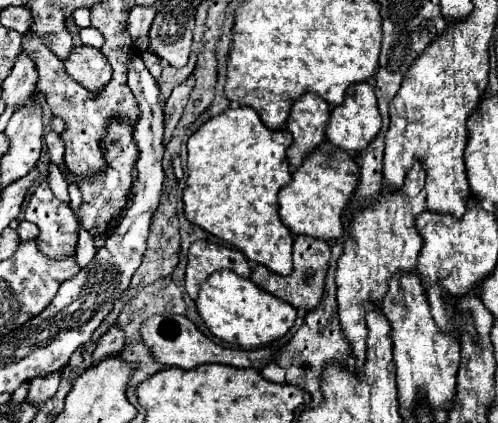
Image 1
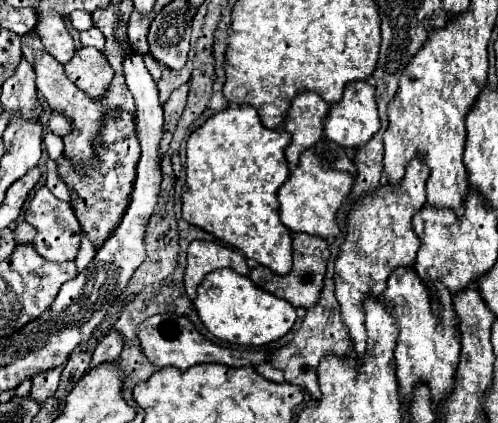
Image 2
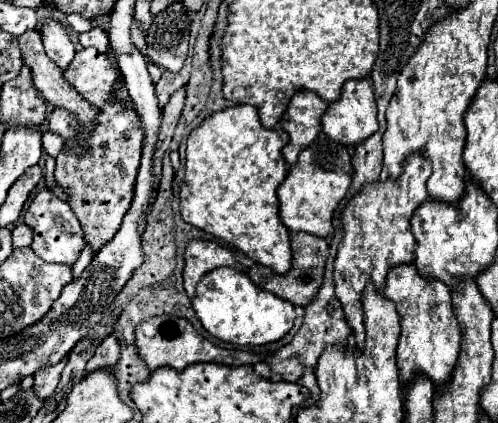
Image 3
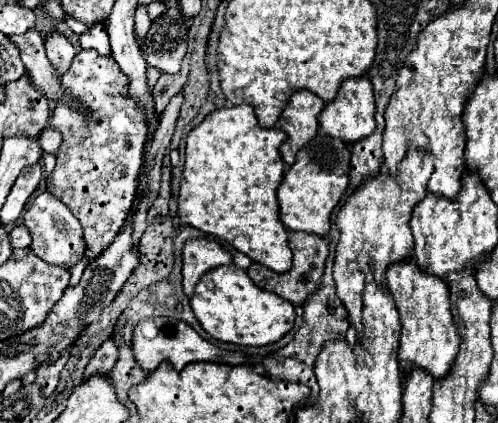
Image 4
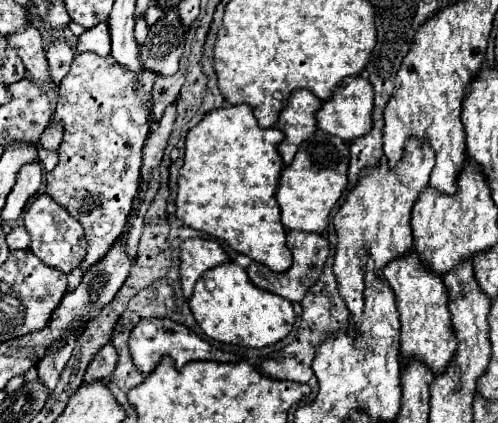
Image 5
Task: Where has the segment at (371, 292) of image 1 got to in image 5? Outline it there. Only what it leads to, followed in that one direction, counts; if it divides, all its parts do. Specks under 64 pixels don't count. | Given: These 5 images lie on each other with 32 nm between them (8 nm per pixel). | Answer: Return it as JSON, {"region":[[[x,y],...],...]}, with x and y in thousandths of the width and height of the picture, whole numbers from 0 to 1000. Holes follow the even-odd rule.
{"region":[[[831,326],[819,331],[815,359],[791,397],[763,388],[751,402],[723,411],[723,430],[699,459],[695,478],[671,511],[671,534],[679,548],[679,582],[671,605],[671,652],[679,662],[683,704],[695,714],[707,757],[719,766],[731,728],[731,634],[739,610],[751,610],[755,643],[767,652],[767,634],[819,600],[827,586],[827,544],[823,544],[823,501],[831,478],[843,468],[843,454],[859,440],[863,407],[871,397],[871,359],[859,340],[843,340]]]}

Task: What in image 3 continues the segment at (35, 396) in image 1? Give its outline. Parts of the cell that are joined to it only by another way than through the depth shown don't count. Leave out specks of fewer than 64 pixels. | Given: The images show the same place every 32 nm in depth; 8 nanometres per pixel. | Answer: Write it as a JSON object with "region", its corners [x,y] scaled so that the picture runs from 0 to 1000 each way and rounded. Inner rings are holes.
{"region":[[[129,851],[120,861],[112,861],[112,865],[88,870],[88,875],[68,884],[68,917],[72,917],[72,936],[80,936],[80,946],[92,946],[96,936],[104,936],[104,927],[116,913],[124,870],[129,870]]]}

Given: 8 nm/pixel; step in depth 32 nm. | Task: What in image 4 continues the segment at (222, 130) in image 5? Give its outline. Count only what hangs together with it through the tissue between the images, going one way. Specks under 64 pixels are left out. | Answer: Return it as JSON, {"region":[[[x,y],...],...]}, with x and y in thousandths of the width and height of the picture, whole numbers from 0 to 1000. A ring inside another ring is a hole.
{"region":[[[498,246],[462,251],[434,260],[414,274],[382,317],[373,345],[369,421],[361,430],[357,463],[357,506],[369,530],[382,530],[414,553],[426,553],[442,567],[454,567],[478,596],[490,596],[510,619],[546,634],[550,643],[574,643],[586,634],[586,596],[578,586],[578,544],[558,515],[558,468],[554,449],[570,421],[570,378],[562,369],[562,340],[574,331],[574,317],[558,303],[526,303],[510,270],[510,255]]]}

